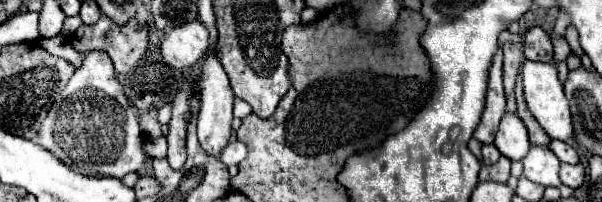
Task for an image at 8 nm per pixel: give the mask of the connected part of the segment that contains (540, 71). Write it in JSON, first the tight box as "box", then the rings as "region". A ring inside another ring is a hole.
{"box":[523,61,573,141],"region":[[[525,61],[523,63],[523,85],[525,85],[525,101],[531,111],[531,115],[539,121],[539,125],[545,129],[545,133],[551,139],[567,141],[573,135],[573,123],[569,113],[569,103],[563,93],[563,85],[557,79],[557,69],[551,63],[535,63]]]}

